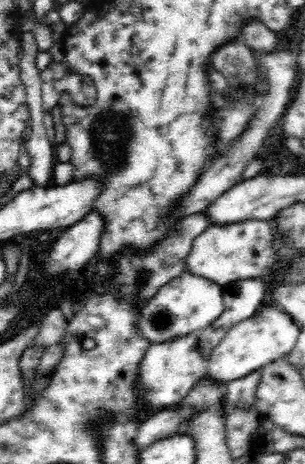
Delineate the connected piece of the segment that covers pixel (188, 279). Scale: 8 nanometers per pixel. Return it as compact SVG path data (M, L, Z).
M185 271L180 277L160 287L158 293L155 293L154 297L151 297L147 304L139 309L140 315L135 321L135 327L140 337L150 344L164 343L176 337L190 335L192 332L208 327L221 316L222 294L222 285Z

